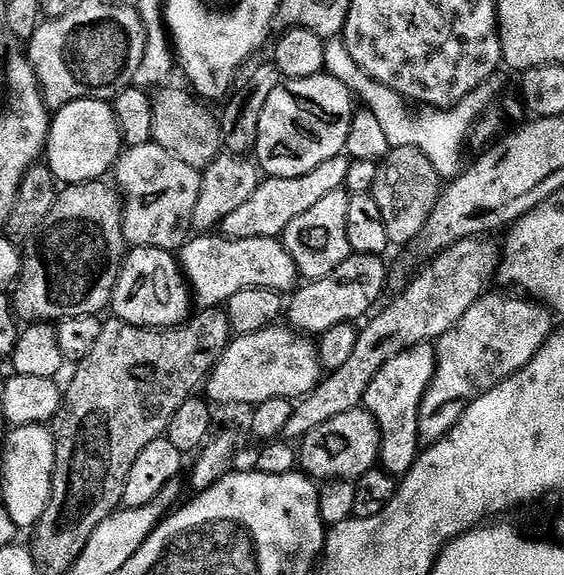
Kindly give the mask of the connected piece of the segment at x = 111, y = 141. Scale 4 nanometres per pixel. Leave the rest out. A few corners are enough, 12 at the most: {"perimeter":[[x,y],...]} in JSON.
{"perimeter":[[108,102],[52,116],[45,164],[64,186],[106,178],[124,148]]}

